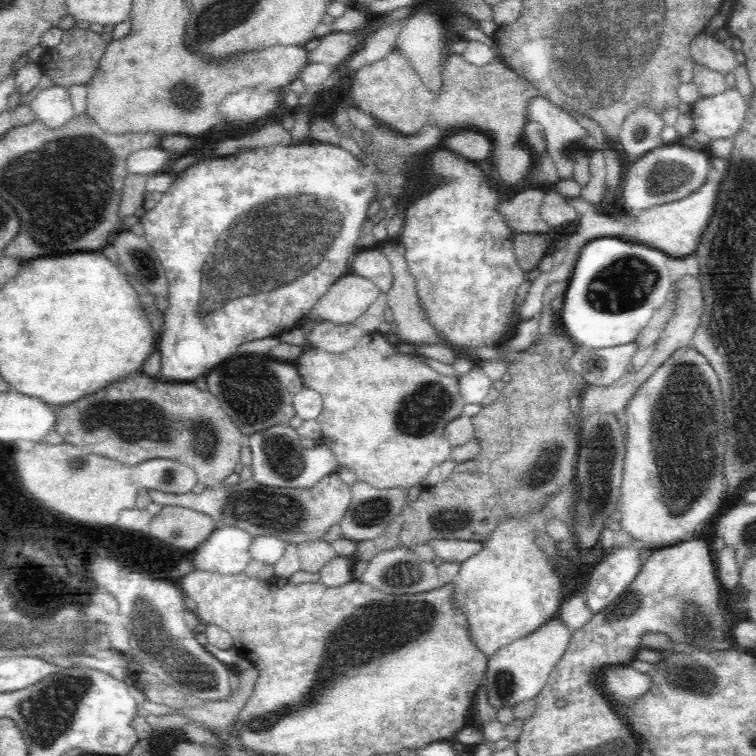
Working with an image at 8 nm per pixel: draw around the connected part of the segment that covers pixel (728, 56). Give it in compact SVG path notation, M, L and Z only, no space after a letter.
M702 32L689 42L691 59L696 63L727 75L734 71L739 64L736 61L734 51L724 45L723 41L717 40L715 36L708 36Z

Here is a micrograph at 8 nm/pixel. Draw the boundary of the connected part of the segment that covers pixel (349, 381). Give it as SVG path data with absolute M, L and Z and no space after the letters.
M376 332L361 336L361 339L357 340L352 348L340 354L330 353L316 348L306 349L298 357L296 369L298 369L298 373L300 373L302 377L304 386L314 389L322 395L323 409L320 416L316 419L322 431L322 437L319 443L328 446L328 448L332 450L336 461L340 463L340 467L346 467L354 471L356 480L364 481L378 489L402 487L402 489L410 491L418 490L421 487L422 480L428 476L431 468L434 468L437 464L450 458L451 449L453 447L445 438L445 428L451 420L464 414L463 408L466 404L464 397L462 397L459 391L458 377L438 374L432 367L424 363L419 355L405 355L404 353L400 353L400 351L396 351L396 349L388 343L383 333Z

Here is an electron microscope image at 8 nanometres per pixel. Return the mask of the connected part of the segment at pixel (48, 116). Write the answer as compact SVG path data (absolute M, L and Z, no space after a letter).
M60 85L40 90L28 105L50 129L61 127L75 115L68 89Z

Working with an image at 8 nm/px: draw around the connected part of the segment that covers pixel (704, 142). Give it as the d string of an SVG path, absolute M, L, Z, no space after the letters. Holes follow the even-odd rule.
M735 87L700 97L688 112L694 125L690 136L706 150L709 142L715 138L733 138L742 128L747 108L743 96ZM694 130L698 130L698 133L694 134Z

